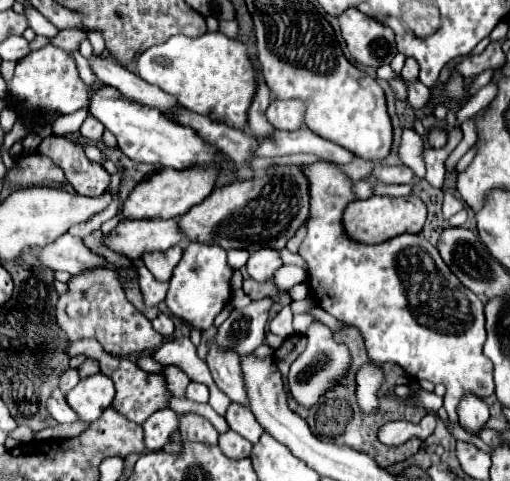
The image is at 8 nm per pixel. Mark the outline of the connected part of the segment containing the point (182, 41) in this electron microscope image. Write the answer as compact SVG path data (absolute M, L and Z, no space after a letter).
M223 33L201 37L175 35L163 45L151 47L137 57L137 73L151 85L179 99L183 107L221 121L233 129L245 129L247 111L257 93L257 71L247 53L247 45Z

